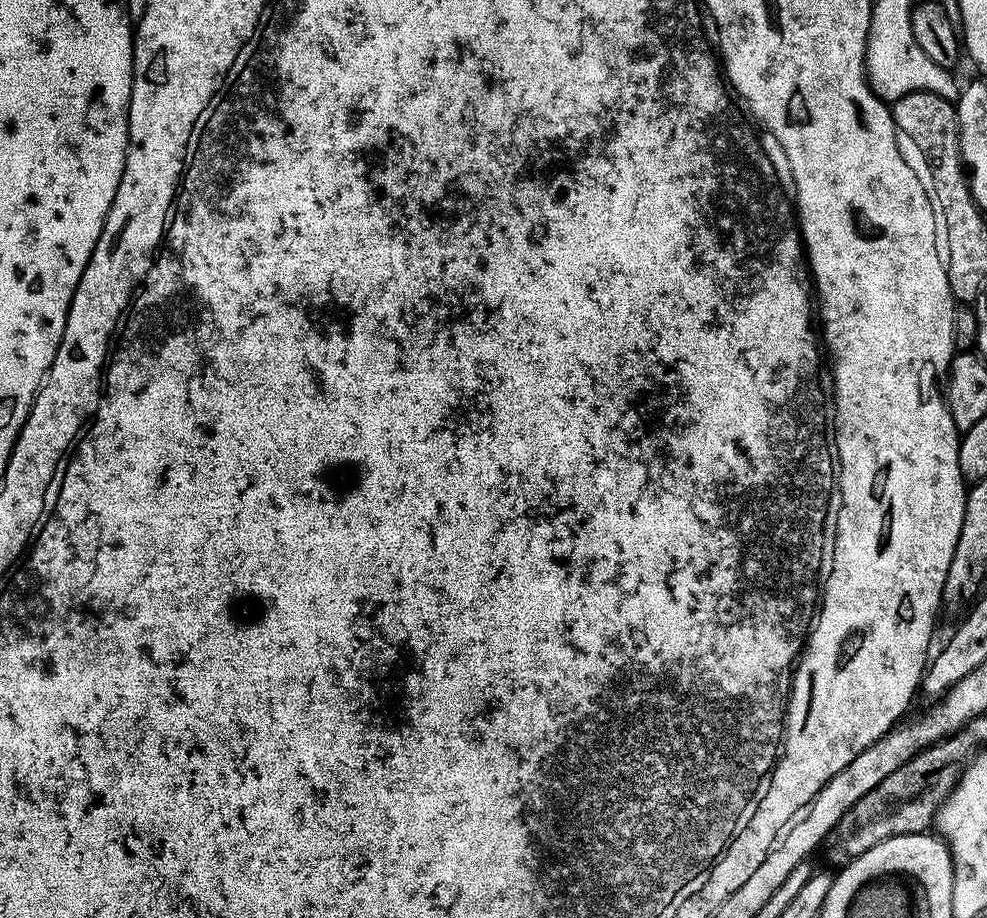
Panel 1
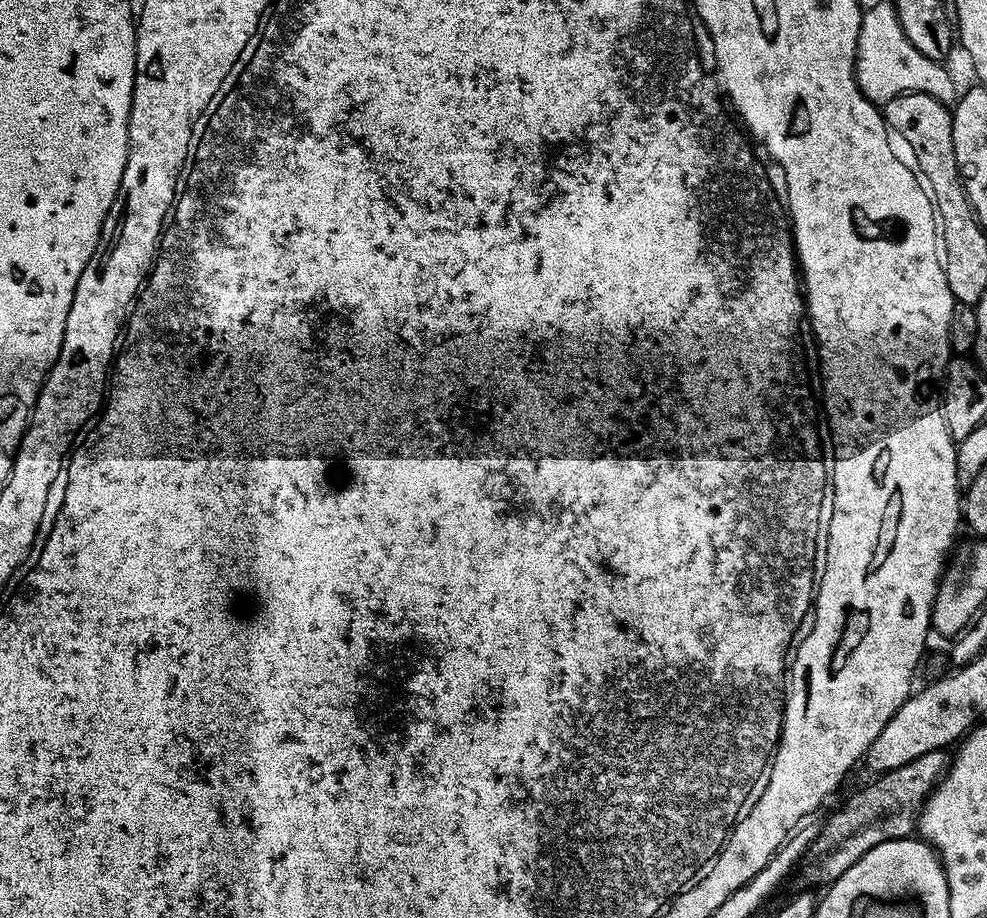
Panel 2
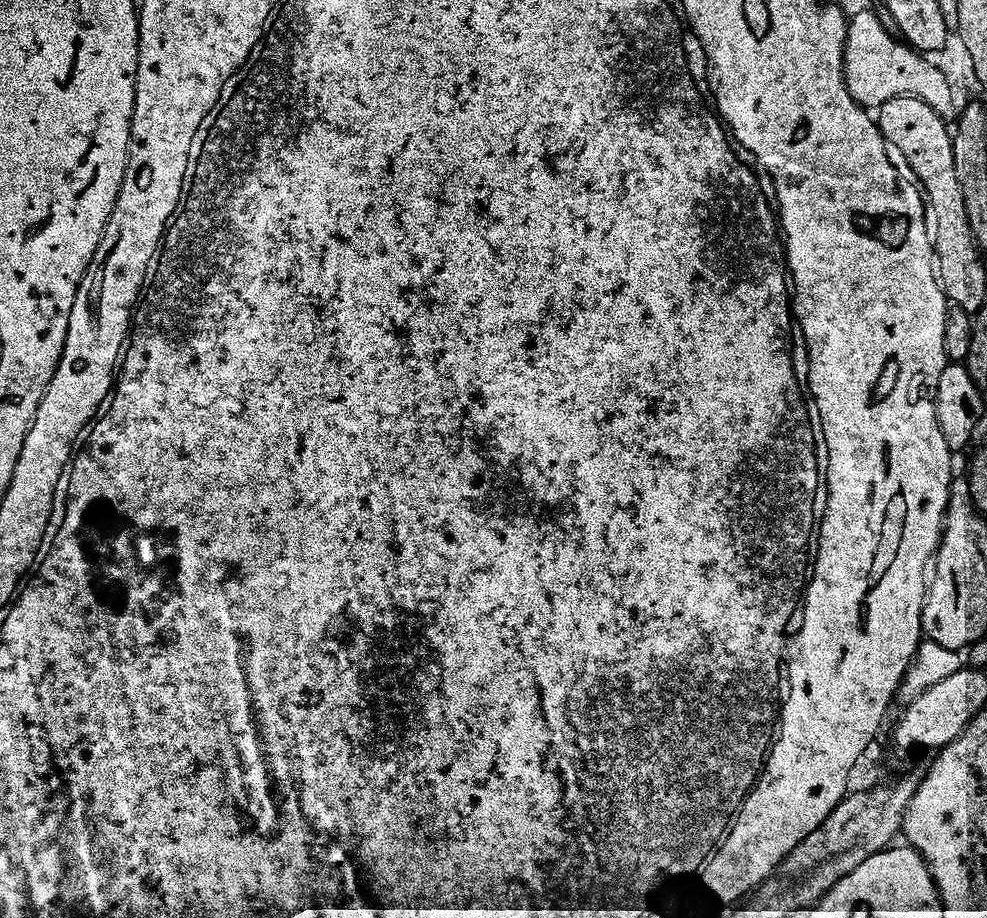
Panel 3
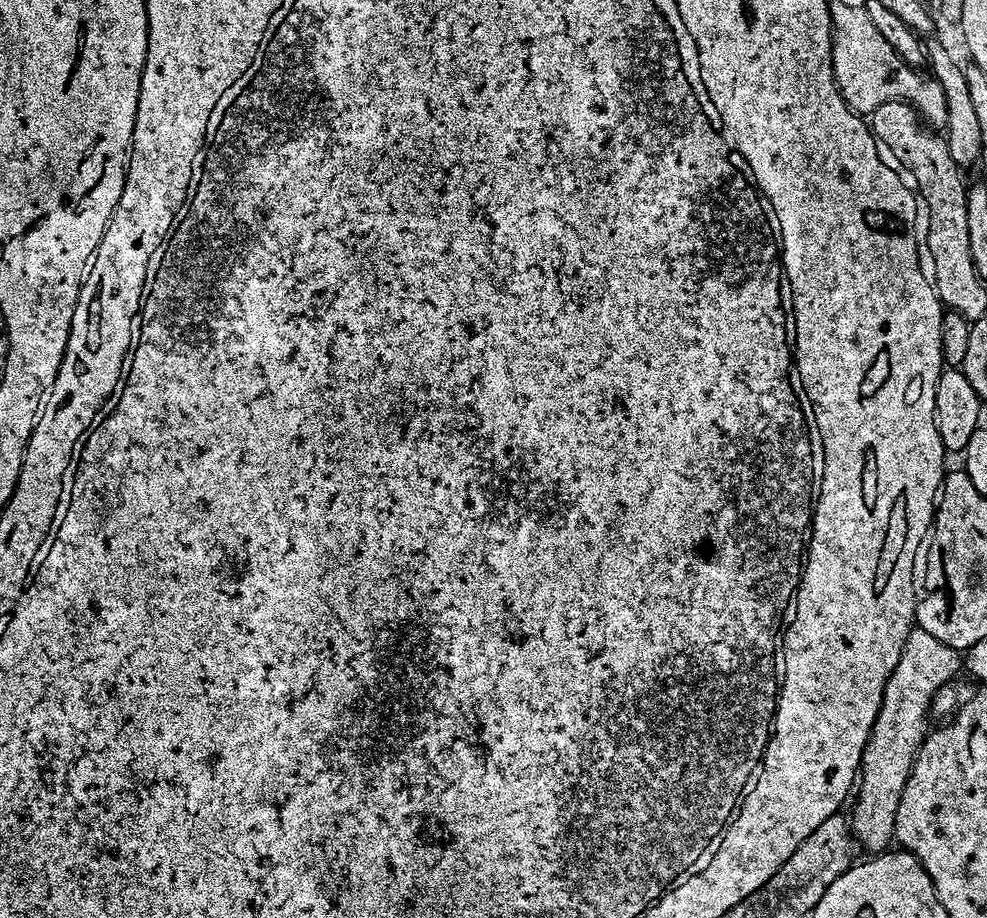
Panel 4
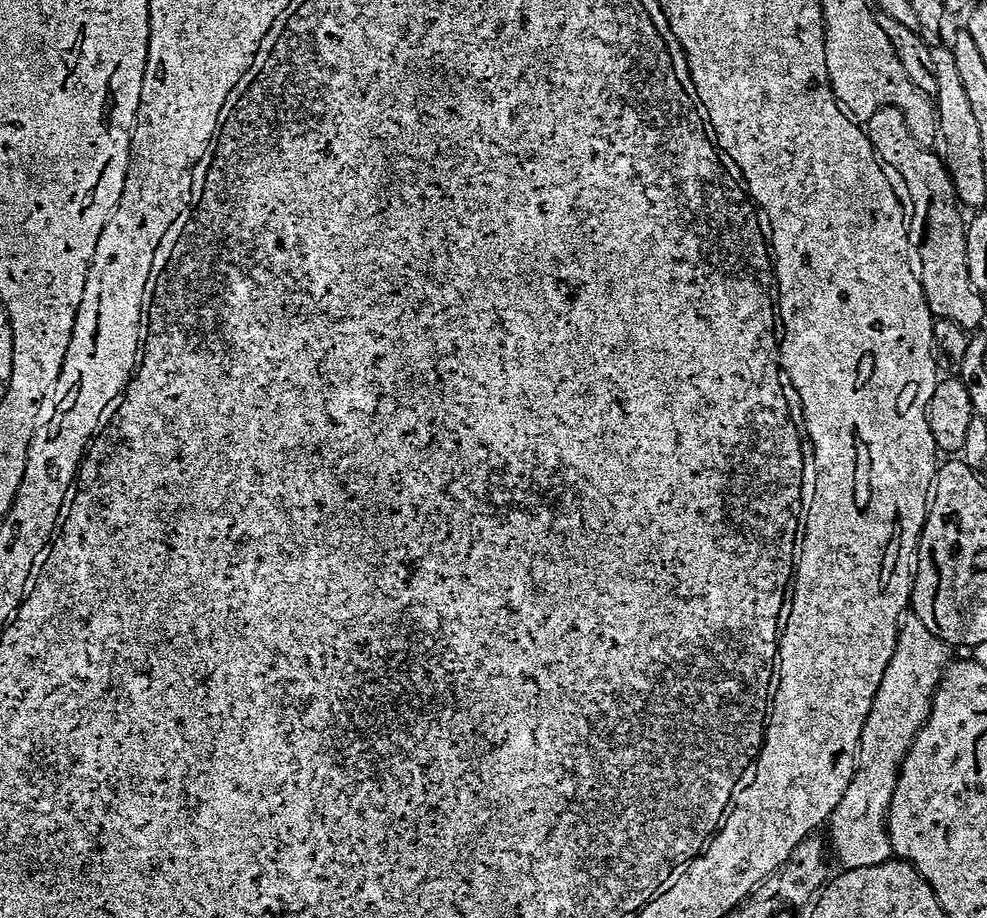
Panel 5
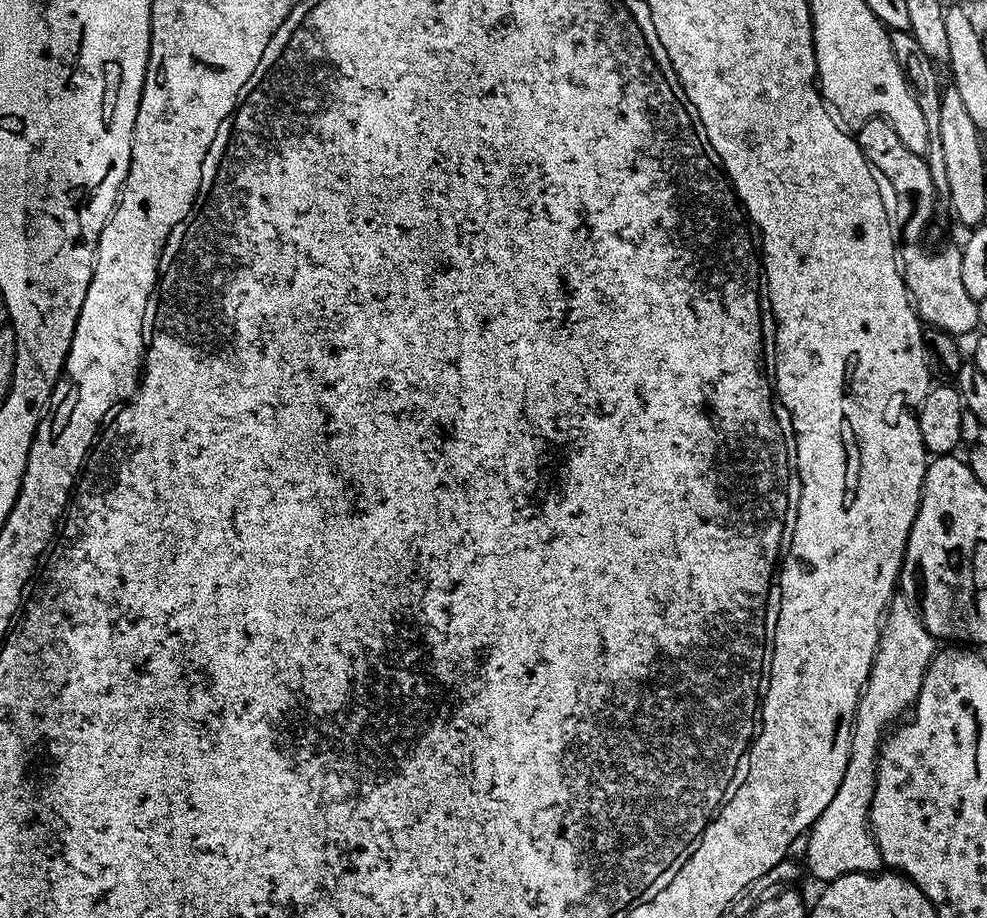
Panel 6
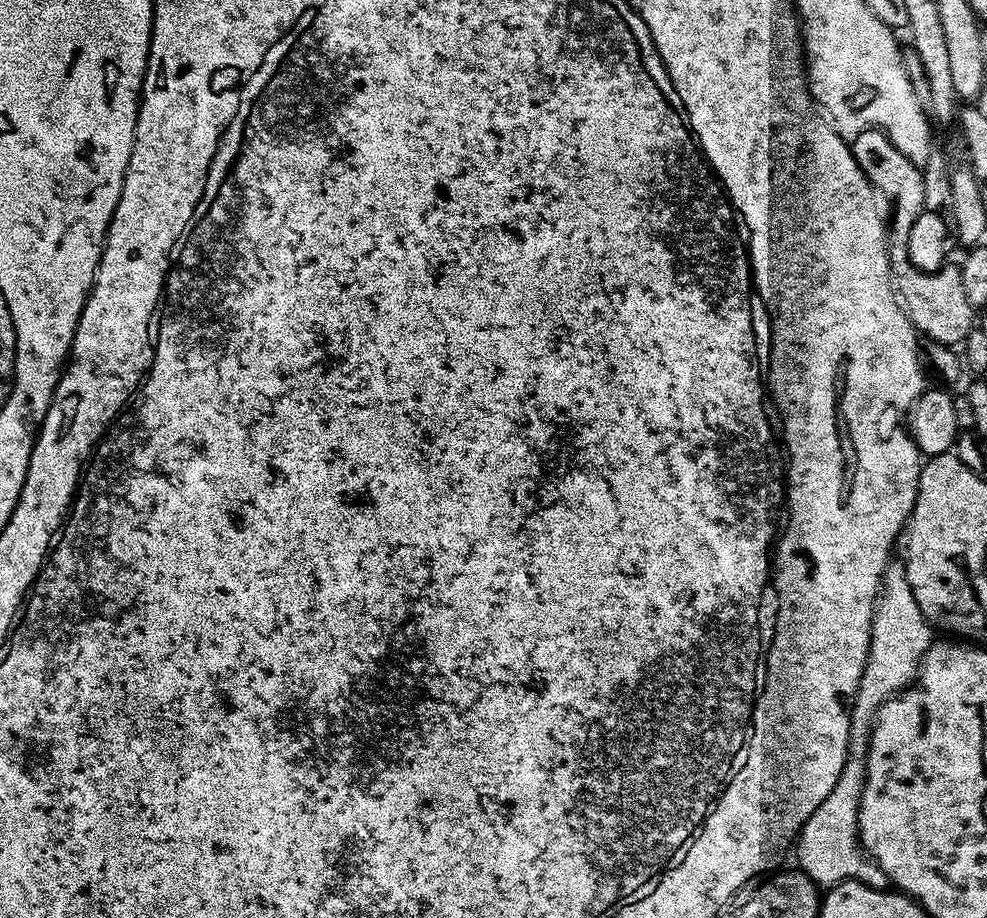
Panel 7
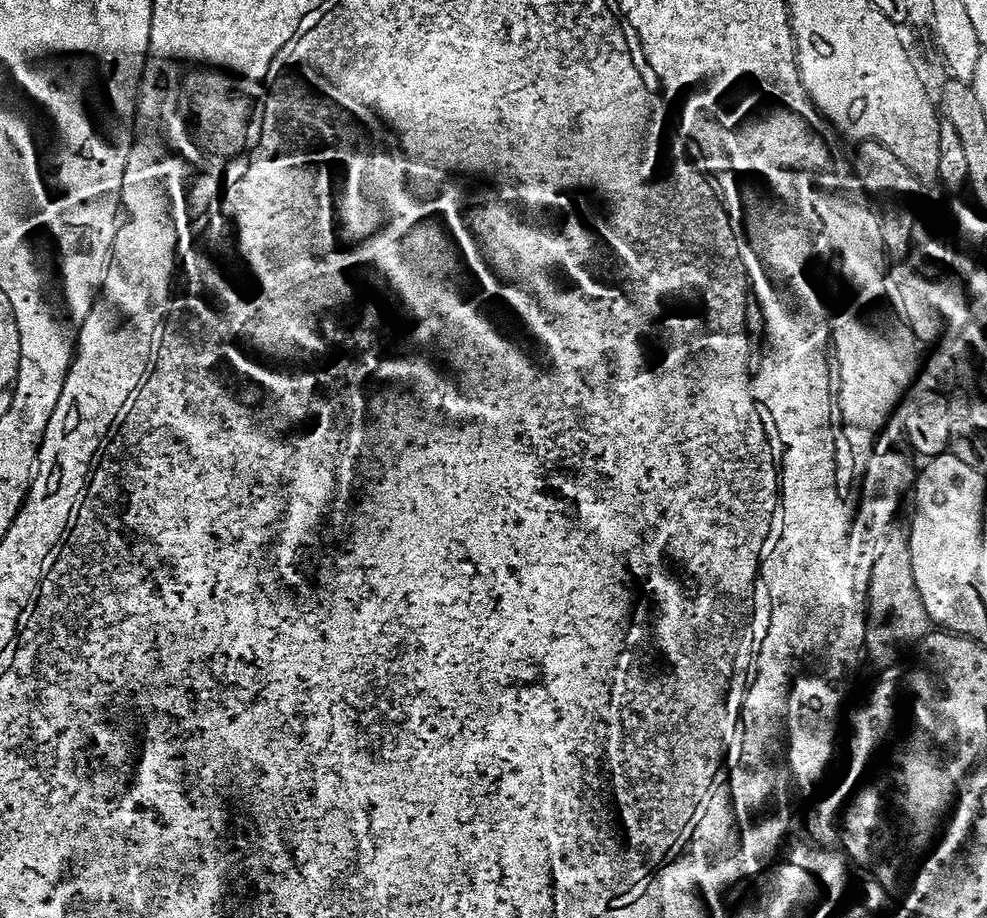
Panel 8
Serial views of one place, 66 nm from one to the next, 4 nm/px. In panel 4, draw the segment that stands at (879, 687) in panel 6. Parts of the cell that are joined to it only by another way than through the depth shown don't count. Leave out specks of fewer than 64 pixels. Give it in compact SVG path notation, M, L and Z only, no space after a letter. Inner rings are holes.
M918 626L909 631L897 665L884 683L880 709L864 746L858 769L858 783L851 801L850 832L855 843L859 847L861 844L868 851L865 853L883 853L893 843L900 792L912 769L916 751L920 749L926 735L924 715L929 715L932 699L938 689L951 685L956 671L960 672L961 668L957 649L938 642L938 638L930 638L930 634L926 634L926 630Z

